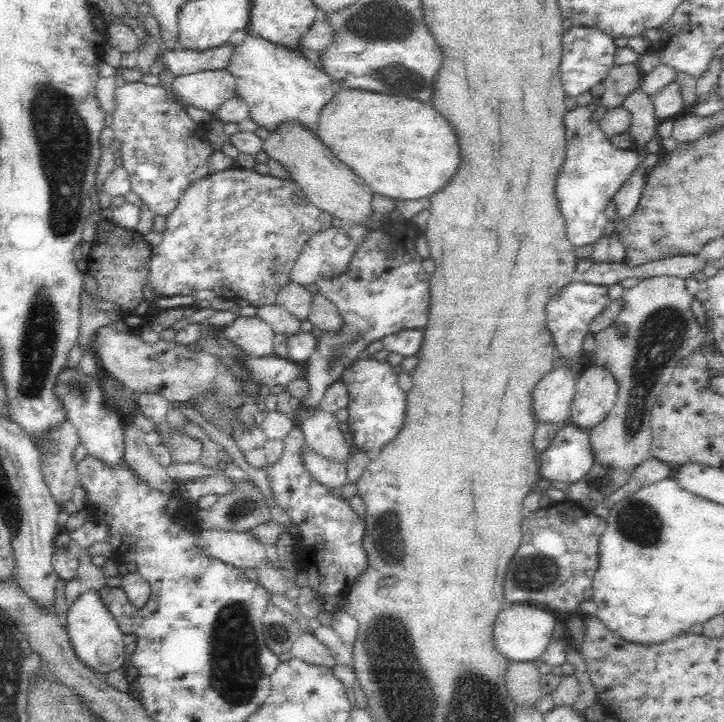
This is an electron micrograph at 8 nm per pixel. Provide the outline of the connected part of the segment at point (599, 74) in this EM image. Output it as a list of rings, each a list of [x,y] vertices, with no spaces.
[[[572,26],[563,32],[561,40],[561,60],[559,71],[566,97],[577,98],[578,95],[589,92],[594,85],[606,78],[614,64],[614,54],[617,46],[613,37],[603,30],[589,26]]]

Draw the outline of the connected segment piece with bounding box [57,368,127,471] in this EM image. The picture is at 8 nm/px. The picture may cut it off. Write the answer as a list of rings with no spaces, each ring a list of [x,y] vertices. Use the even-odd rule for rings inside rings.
[[[81,369],[62,370],[58,380],[57,392],[63,396],[69,421],[77,429],[79,440],[83,442],[88,450],[89,456],[96,458],[106,469],[119,470],[126,464],[126,424],[112,407],[106,403],[99,387],[99,379],[86,378]]]

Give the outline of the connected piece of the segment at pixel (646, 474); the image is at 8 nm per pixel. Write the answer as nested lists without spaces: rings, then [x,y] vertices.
[[[651,457],[644,460],[627,478],[627,481],[611,492],[608,497],[603,499],[603,503],[607,506],[615,503],[618,499],[624,498],[626,495],[632,494],[635,490],[646,486],[651,482],[658,482],[663,478],[674,477],[679,472],[680,466],[663,460],[662,458]]]

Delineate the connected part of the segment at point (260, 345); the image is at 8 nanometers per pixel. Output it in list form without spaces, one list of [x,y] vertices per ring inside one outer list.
[[[255,315],[239,316],[232,324],[225,325],[224,335],[242,346],[248,354],[264,357],[272,354],[276,333],[267,322]]]

